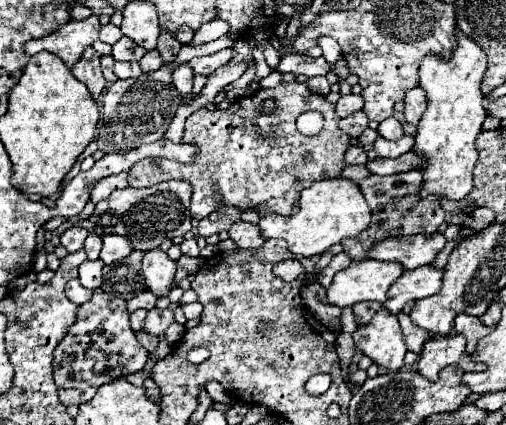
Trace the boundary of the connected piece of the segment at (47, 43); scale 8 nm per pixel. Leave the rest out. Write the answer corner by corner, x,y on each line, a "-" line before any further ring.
89,16
85,20
69,20
57,32
51,32
41,40
29,40
29,44
25,44
25,52
29,56
41,50
53,52
71,68
81,58
83,50
97,40
99,28
101,24
97,16

